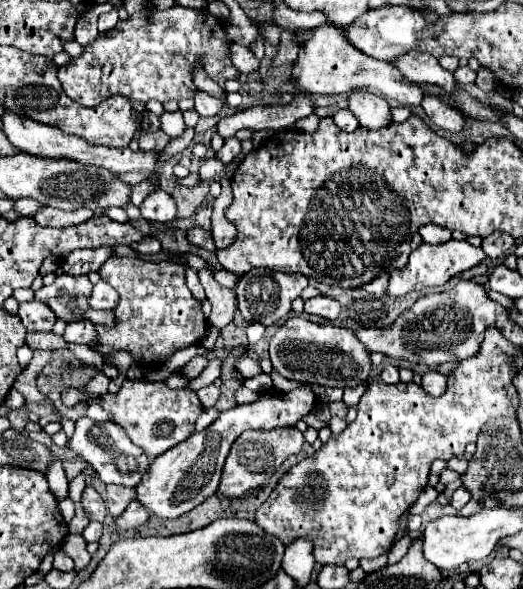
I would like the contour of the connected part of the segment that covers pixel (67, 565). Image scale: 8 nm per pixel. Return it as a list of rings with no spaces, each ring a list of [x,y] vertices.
[[[60,549],[54,553],[54,569],[58,571],[72,571],[74,569],[74,561]]]

